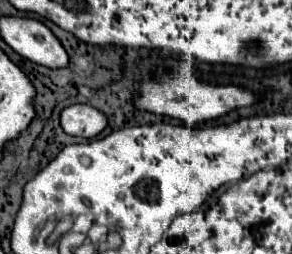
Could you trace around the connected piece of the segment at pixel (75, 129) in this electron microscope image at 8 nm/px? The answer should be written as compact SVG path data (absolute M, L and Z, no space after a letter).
M71 105L59 115L65 133L77 137L97 137L107 127L107 117L91 105Z

